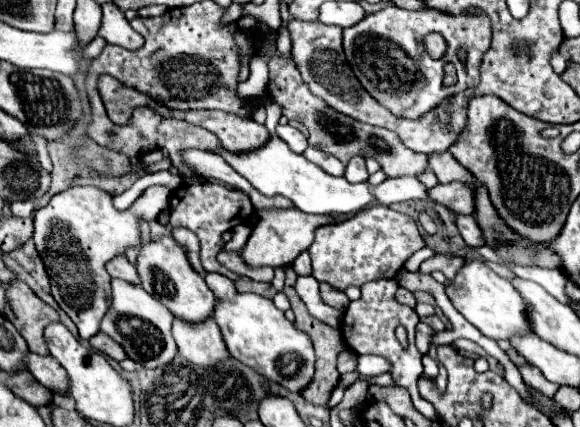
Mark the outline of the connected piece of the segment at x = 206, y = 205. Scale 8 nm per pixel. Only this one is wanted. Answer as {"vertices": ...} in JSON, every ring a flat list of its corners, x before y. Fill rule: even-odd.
{"vertices":[[202,182,202,184,184,184,180,188,176,188,172,192,170,198,170,225,172,228,188,228,192,230,198,240,200,240,200,258,202,258,202,266,206,272,221,273,232,281,236,281,240,276,224,269,216,259,217,254,224,246,224,242,220,240,220,234,226,230,232,230,234,226,234,218,236,220,244,220,244,216,248,216,254,208,248,200,248,196,244,196,242,192,234,190,234,188,226,188,222,184,214,184,214,182]]}

